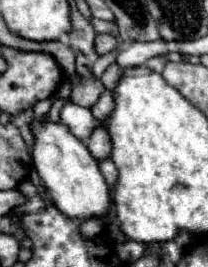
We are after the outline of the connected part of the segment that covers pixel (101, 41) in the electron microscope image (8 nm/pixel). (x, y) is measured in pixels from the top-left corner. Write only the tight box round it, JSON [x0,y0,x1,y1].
[95,35,117,55]

